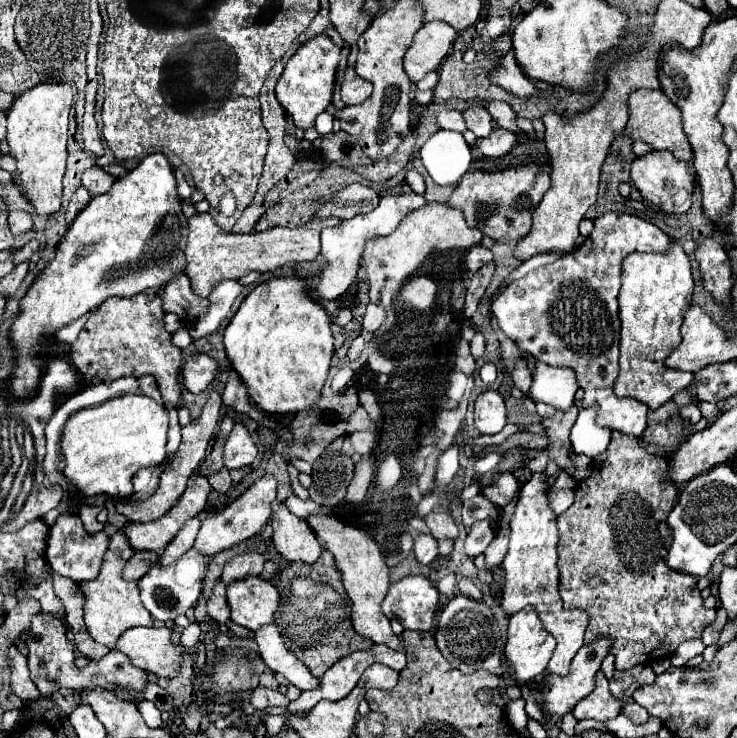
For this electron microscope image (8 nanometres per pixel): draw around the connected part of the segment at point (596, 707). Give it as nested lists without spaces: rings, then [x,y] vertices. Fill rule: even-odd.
[[[597,672],[597,676],[595,676],[595,690],[589,696],[585,696],[573,708],[573,716],[577,720],[583,720],[583,718],[609,720],[609,718],[615,718],[619,714],[619,708],[621,708],[621,704],[611,696],[607,678],[601,672]]]

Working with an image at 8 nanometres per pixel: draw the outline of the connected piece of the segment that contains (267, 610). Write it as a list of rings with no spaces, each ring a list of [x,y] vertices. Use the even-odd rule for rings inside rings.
[[[251,576],[227,584],[227,604],[235,624],[257,630],[273,622],[273,614],[279,606],[279,592],[271,582]]]

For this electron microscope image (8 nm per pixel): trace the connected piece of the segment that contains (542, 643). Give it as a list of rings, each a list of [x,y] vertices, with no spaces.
[[[525,606],[523,610],[519,610],[517,614],[513,614],[509,618],[509,630],[507,630],[507,646],[505,646],[505,658],[509,662],[509,666],[515,672],[515,678],[519,682],[531,682],[533,678],[537,678],[539,674],[545,672],[547,662],[551,658],[551,652],[555,648],[555,638],[543,630],[541,620],[537,618],[537,612],[533,606]]]

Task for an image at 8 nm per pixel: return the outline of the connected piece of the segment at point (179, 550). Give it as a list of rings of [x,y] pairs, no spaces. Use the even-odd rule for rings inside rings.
[[[193,516],[193,518],[189,518],[183,526],[181,526],[181,530],[179,530],[179,534],[171,540],[171,544],[165,548],[165,552],[161,554],[161,562],[163,564],[169,564],[169,562],[173,562],[173,560],[177,560],[179,556],[183,556],[191,546],[193,546],[193,542],[195,542],[195,536],[197,536],[197,530],[199,530],[199,518],[197,516]]]

